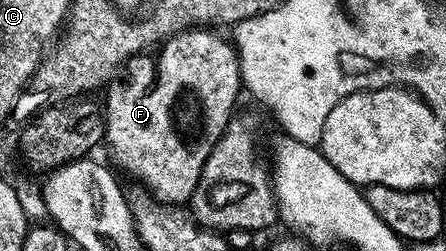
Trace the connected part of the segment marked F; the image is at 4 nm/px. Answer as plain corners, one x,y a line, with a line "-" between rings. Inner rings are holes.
206,26
194,27
179,30
169,37
157,49
159,52
154,64
143,58
135,59
129,65
130,77
126,85
107,98
106,106
104,102
104,144
110,147
113,167
123,168
128,175
135,176
157,203
171,206
185,205
196,190
200,170
204,170
204,162
208,162
212,146
216,146
235,115
238,88
240,92
243,87
242,72
238,69
238,49
218,33
221,31

